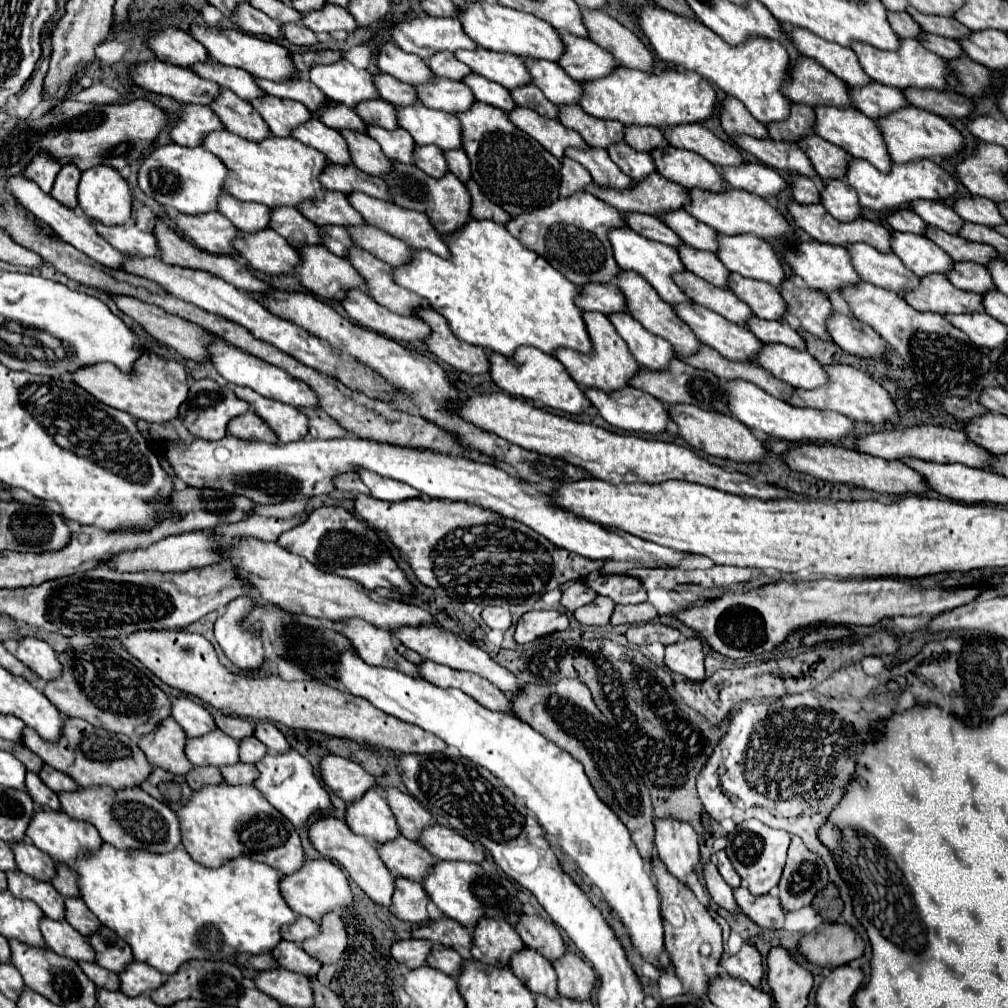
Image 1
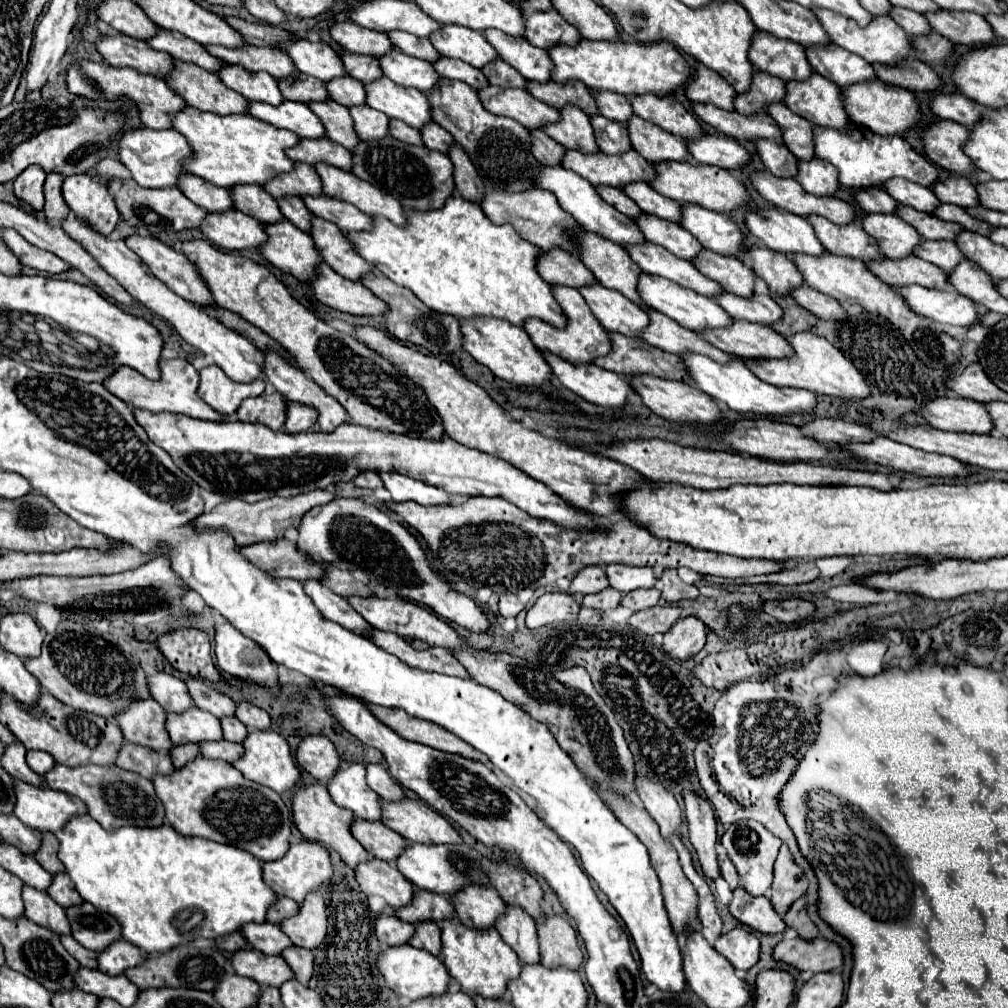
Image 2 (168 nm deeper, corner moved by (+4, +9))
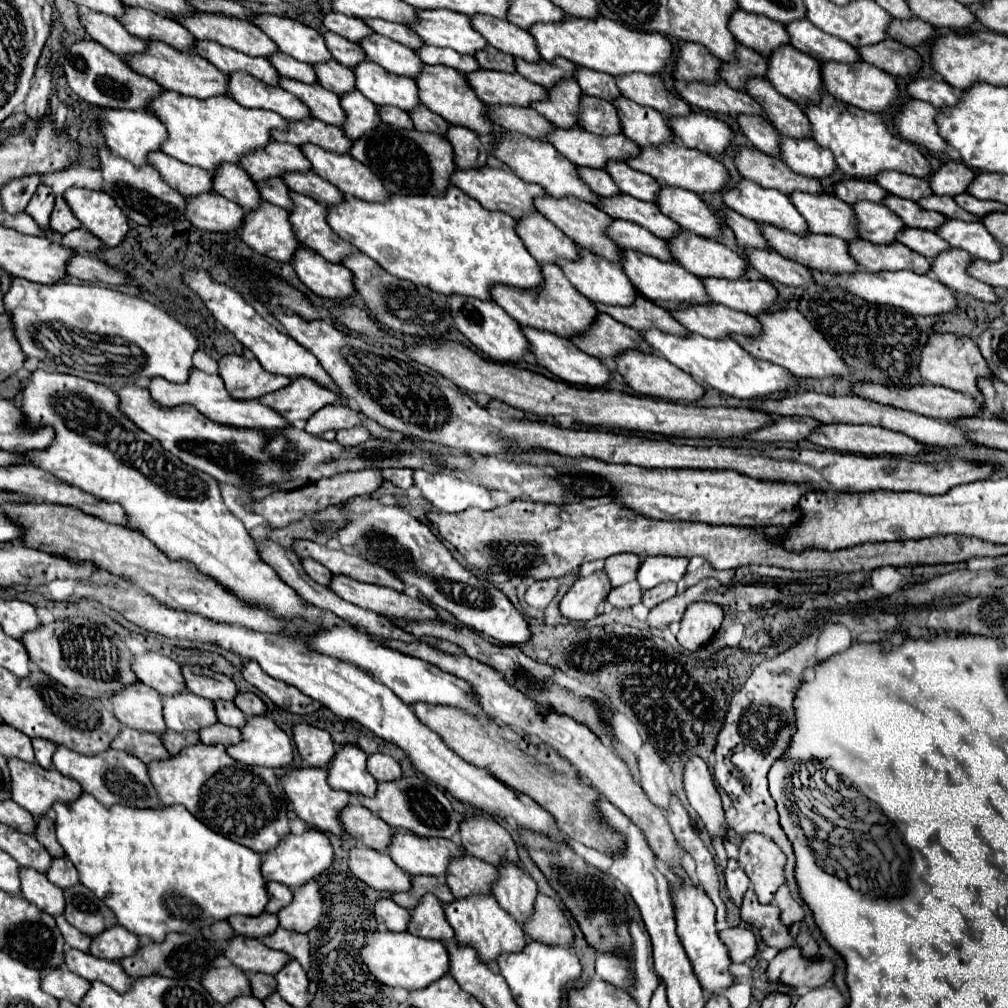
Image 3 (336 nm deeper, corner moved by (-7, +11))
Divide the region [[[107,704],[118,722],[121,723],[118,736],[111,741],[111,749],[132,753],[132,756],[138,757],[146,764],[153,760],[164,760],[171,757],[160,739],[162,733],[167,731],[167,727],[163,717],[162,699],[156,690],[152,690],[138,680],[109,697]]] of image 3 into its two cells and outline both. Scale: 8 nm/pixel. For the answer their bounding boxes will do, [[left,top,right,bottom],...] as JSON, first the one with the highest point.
[[107,680,167,736],[110,726,171,764]]

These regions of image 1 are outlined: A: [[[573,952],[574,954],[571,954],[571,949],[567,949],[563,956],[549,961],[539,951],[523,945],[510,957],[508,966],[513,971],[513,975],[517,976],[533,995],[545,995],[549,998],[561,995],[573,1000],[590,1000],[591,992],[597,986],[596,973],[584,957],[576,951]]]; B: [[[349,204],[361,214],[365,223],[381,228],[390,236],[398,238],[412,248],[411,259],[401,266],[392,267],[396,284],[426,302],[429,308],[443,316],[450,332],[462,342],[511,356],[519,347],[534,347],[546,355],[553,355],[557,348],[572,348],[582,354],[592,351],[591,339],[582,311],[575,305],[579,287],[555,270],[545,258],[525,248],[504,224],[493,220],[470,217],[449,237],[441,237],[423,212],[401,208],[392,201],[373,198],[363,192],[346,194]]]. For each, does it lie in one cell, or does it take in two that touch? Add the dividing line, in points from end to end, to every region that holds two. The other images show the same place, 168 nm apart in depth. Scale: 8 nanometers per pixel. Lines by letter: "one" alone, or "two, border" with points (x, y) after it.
A: two, border (552, 961), (556, 978), (558, 994)
B: two, border (444, 237), (443, 241), (448, 251), (446, 257), (442, 257), (428, 249), (412, 249)

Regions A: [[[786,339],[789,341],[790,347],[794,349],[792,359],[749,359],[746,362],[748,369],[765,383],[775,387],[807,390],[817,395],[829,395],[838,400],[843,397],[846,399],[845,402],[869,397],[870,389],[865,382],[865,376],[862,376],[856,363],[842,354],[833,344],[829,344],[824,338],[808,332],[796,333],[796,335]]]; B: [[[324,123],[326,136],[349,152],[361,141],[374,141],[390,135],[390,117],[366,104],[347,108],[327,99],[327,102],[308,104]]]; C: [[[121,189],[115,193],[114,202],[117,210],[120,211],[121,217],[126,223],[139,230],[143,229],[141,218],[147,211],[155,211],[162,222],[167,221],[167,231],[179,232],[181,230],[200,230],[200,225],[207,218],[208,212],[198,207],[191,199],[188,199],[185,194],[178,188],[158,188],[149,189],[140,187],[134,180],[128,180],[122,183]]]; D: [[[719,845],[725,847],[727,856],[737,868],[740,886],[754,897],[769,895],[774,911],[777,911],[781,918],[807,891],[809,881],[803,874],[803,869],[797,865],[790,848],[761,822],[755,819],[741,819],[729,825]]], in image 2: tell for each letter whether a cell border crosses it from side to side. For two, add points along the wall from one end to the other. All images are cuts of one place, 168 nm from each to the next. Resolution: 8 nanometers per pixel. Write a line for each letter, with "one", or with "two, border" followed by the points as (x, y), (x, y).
A: one
B: two, border (349, 108), (348, 112), (353, 121), (354, 131), (361, 140)
C: one
D: two, border (783, 843), (773, 863), (773, 876), (768, 890), (769, 894)

